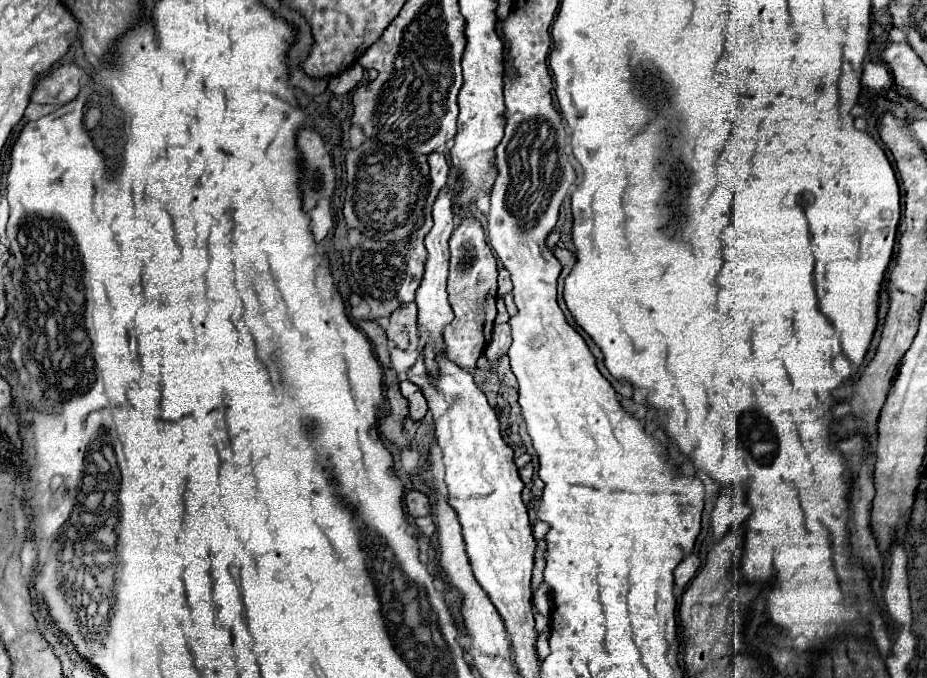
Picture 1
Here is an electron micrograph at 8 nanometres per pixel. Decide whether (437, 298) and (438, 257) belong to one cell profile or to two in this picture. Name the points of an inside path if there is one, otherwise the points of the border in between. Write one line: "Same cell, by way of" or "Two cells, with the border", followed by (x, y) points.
Same cell, by way of (433, 296)

